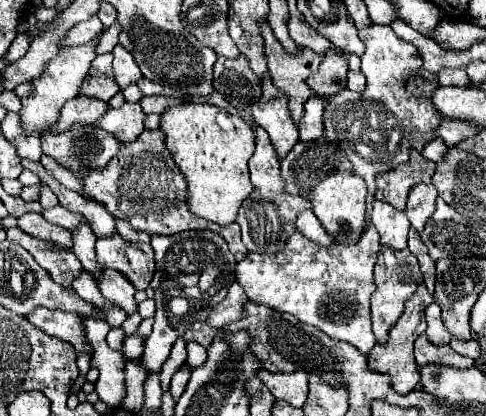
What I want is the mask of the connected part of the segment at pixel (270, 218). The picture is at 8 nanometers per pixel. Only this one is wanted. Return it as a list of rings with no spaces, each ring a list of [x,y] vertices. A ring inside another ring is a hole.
[[[255,126],[253,130],[257,134],[257,148],[249,160],[249,172],[251,172],[251,182],[255,186],[255,192],[239,208],[237,224],[241,226],[243,244],[249,252],[277,254],[287,244],[287,238],[295,232],[295,218],[299,216],[299,212],[309,210],[311,202],[307,202],[307,198],[299,198],[285,192],[281,170],[279,170],[281,162],[277,158],[275,148],[271,146],[269,134],[259,126]]]

